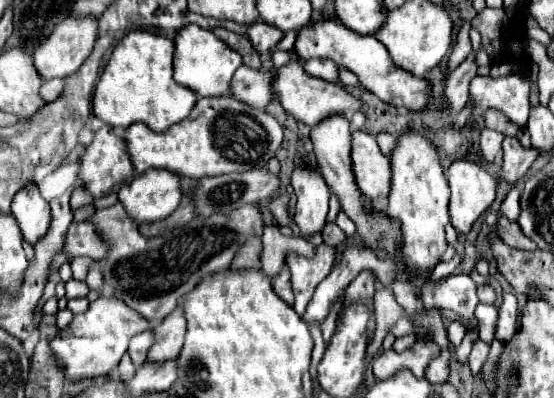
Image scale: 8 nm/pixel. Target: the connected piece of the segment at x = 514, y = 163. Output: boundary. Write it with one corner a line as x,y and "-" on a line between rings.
504,138
502,142
504,162
502,163
501,177
510,184
516,184
520,178
526,176
528,168
536,160
536,150
526,150
520,146
516,138

